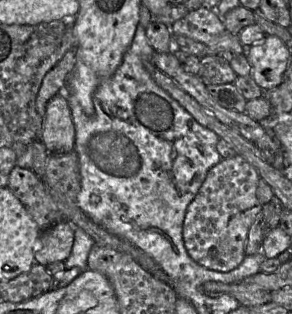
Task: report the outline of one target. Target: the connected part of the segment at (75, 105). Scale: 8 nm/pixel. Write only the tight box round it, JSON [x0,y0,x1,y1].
[59,24,266,298]

